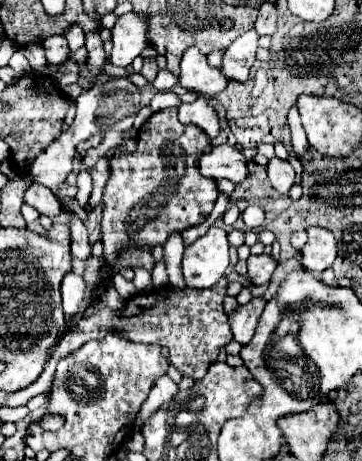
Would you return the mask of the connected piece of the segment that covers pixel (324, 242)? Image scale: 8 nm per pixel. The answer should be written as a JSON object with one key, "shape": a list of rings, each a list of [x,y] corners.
{"shape":[[[307,228],[309,240],[301,250],[301,262],[311,272],[323,272],[329,268],[337,258],[337,240],[331,230],[327,228]]]}

